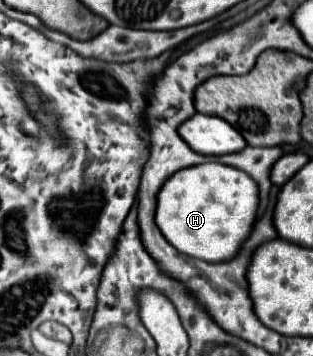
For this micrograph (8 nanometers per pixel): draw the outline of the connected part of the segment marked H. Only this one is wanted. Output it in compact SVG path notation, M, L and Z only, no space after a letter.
M205 162L173 174L157 194L155 222L181 254L205 262L229 262L253 232L259 210L257 182L233 166Z

